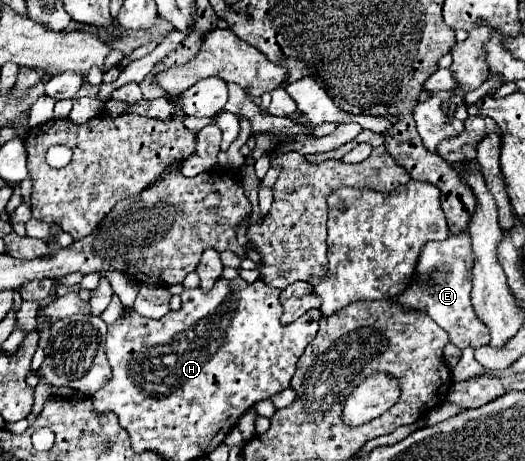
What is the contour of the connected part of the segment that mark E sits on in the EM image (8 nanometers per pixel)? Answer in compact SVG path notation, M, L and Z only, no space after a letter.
M468 233L450 235L444 241L430 241L422 247L416 271L408 287L394 297L396 305L402 305L406 311L424 311L430 315L448 335L450 343L460 349L466 347L482 347L490 339L488 329L482 321L478 321L472 303L470 303L470 289L472 289L472 245Z

